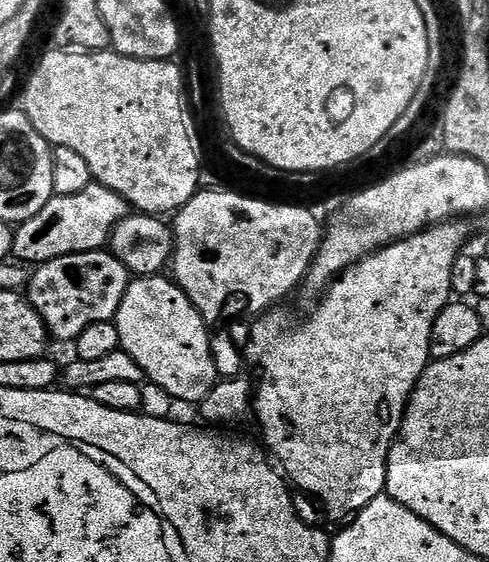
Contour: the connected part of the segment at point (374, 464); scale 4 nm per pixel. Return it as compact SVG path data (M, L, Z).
M449 221L446 223L438 223L435 227L427 228L423 231L420 231L416 235L412 235L408 239L399 239L396 243L392 243L388 247L383 247L381 251L376 251L373 255L368 255L366 258L362 260L361 263L354 264L353 267L348 268L348 270L342 272L340 274L339 279L336 280L335 283L332 284L331 287L328 288L327 291L324 292L322 298L319 300L320 303L316 307L316 312L313 313L312 316L309 317L305 323L296 323L292 327L292 323L287 319L286 316L280 312L280 309L273 309L257 318L255 320L256 328L252 331L252 355L250 351L250 359L257 363L258 366L261 367L260 371L260 383L255 384L254 387L254 419L256 415L256 419L260 422L260 427L264 430L264 439L268 442L267 450L271 452L274 456L276 454L275 462L279 464L282 468L283 474L287 476L289 480L293 484L297 483L298 486L301 487L304 491L309 491L310 494L313 495L316 499L321 499L324 502L324 507L329 511L330 514L333 515L336 519L344 519L347 520L349 517L355 516L357 511L360 511L366 505L370 505L370 501L374 501L374 497L378 497L379 495L385 494L384 486L386 485L386 469L388 468L388 454L390 453L390 449L392 448L392 443L396 440L396 434L400 431L400 426L402 425L402 421L404 420L404 411L408 408L408 398L412 396L414 393L414 389L418 385L418 381L422 377L422 373L428 368L430 362L430 333L434 329L434 321L438 317L438 313L442 313L442 309L444 306L450 302L450 296L453 294L452 290L452 282L450 281L450 273L454 269L454 261L456 258L462 254L465 250L464 242L468 239L468 227L464 221Z

